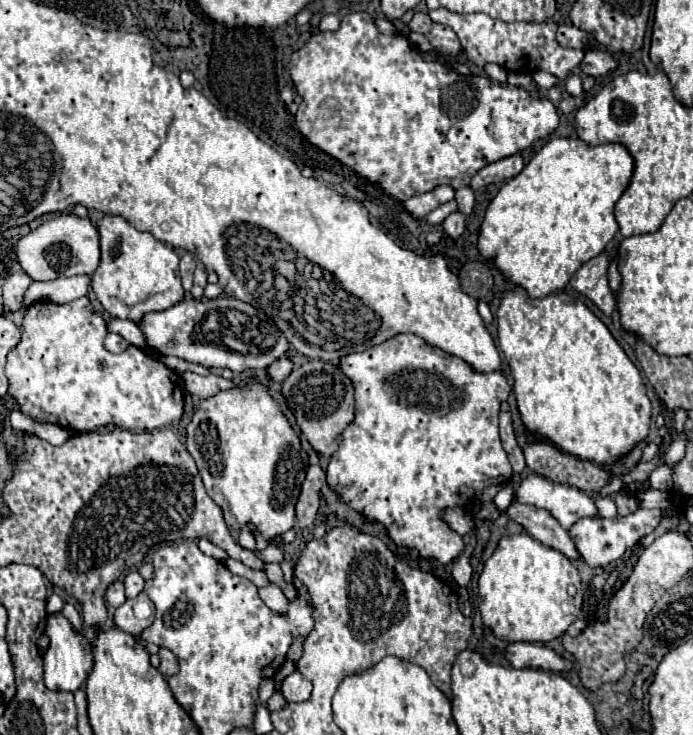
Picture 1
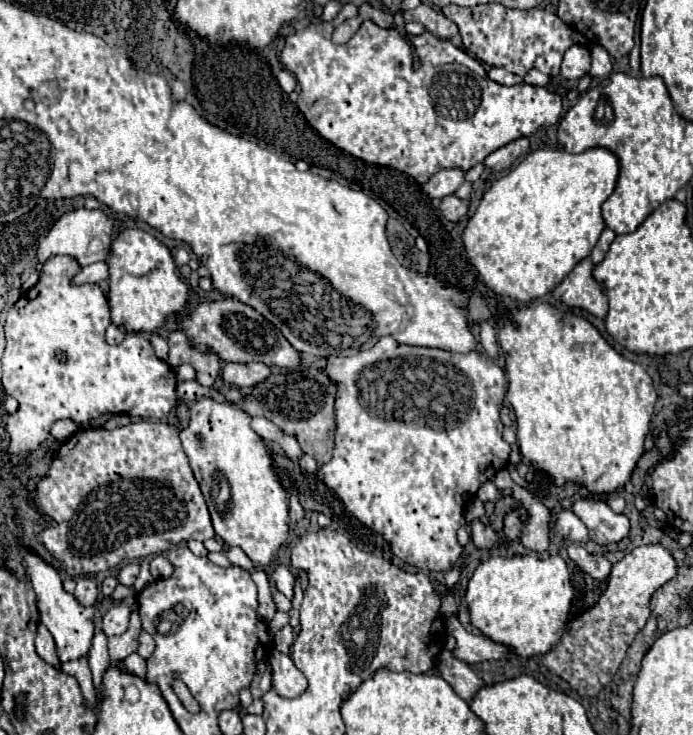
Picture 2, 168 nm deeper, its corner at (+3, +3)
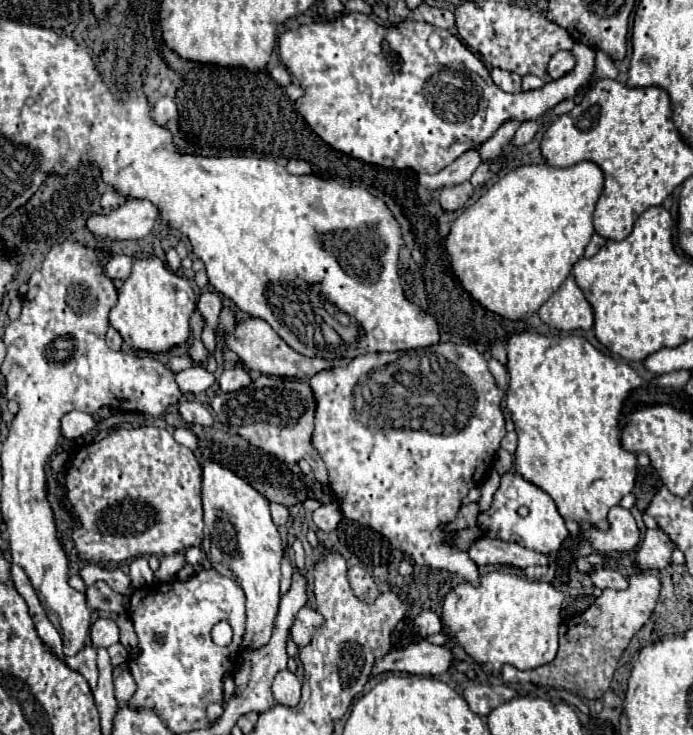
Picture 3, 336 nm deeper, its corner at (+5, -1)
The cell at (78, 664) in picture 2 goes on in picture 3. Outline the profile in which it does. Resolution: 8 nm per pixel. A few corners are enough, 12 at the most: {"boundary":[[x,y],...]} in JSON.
{"boundary":[[86,646],[64,658],[70,670],[80,672],[90,688],[96,686],[96,648]]}

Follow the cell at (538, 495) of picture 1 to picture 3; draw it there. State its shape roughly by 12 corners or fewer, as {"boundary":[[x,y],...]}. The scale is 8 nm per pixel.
{"boundary":[[610,508],[604,532],[586,530],[600,554],[632,550],[640,534],[630,510]]}

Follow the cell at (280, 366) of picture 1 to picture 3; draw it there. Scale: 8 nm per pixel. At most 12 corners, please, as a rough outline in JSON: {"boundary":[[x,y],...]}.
{"boundary":[[240,364],[226,368],[218,380],[222,392],[236,392],[252,382]]}

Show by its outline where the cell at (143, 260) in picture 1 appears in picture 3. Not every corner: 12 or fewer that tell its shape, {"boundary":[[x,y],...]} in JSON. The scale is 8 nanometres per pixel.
{"boundary":[[136,252],[110,324],[134,350],[188,340],[196,296]]}

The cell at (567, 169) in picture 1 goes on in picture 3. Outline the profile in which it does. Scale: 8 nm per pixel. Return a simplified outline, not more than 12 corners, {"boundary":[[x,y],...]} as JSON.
{"boundary":[[528,164],[446,238],[460,284],[536,312],[594,234],[604,172]]}

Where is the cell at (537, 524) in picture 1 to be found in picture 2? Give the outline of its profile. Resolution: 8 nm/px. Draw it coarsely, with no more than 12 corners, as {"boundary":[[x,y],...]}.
{"boundary":[[580,544],[568,546],[568,556],[592,578],[610,576],[612,564],[604,556],[588,554]]}

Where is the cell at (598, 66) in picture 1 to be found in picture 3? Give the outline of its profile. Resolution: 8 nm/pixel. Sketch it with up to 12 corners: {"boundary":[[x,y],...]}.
{"boundary":[[556,52],[548,64],[554,80],[572,72],[574,54]]}

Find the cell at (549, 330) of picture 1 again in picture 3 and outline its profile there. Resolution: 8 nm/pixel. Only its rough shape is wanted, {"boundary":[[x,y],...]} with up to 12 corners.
{"boundary":[[512,334],[516,472],[608,528],[648,382],[584,336]]}

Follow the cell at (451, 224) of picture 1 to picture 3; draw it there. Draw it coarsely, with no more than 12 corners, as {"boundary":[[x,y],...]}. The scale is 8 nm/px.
{"boundary":[[470,182],[440,192],[440,206],[448,212],[464,208],[472,196]]}

